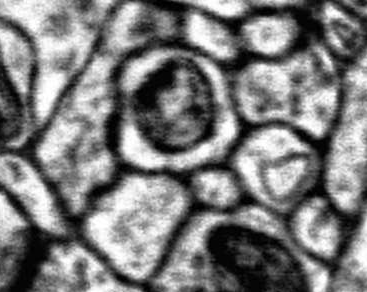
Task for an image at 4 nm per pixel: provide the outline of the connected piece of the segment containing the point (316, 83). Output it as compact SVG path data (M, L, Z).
M314 42L308 48L302 46L296 47L294 50L287 53L282 60L260 60L252 59L252 64L247 64L239 72L239 77L234 77L233 80L233 95L235 98L235 109L239 112L240 121L244 125L250 126L252 129L267 127L270 124L283 124L286 127L291 127L293 131L297 131L300 135L307 137L312 142L326 142L331 139L331 131L335 128L335 123L339 121L339 111L343 105L343 86L341 83L341 62L335 55L326 48L321 42Z

